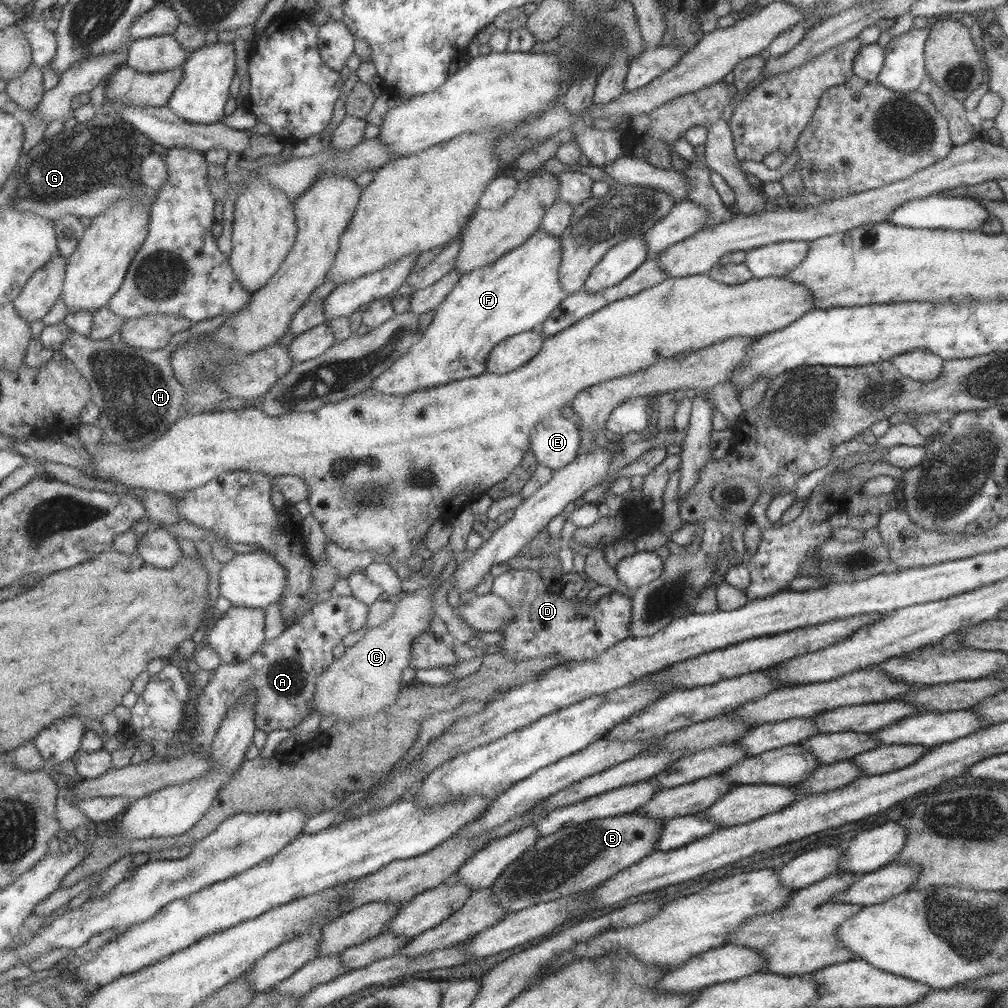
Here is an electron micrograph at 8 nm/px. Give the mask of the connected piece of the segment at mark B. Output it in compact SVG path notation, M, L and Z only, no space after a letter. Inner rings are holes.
M625 813L586 820L537 838L537 842L513 860L490 884L495 905L506 915L535 904L558 900L604 882L653 852L665 820L646 814Z

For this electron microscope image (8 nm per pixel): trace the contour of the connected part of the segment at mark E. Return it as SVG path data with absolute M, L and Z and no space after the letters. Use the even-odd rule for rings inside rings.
M557 413L541 420L533 430L530 452L534 454L536 464L552 471L575 460L581 450L578 427Z

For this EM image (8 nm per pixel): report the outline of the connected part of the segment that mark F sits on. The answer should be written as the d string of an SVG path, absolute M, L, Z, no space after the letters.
M537 229L523 244L503 253L497 260L463 273L443 302L434 308L431 322L421 332L422 335L399 360L393 361L383 370L383 373L371 383L369 390L379 392L383 396L405 396L423 388L433 388L485 372L485 360L495 345L519 332L539 328L568 295L559 284L560 260L560 238L543 229Z

